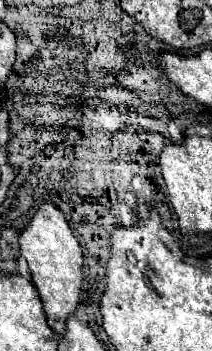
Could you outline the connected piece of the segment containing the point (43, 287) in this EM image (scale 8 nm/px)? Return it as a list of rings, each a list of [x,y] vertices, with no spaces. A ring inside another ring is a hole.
[[[54,204],[48,206],[52,208],[36,208],[32,222],[26,224],[26,228],[22,230],[20,252],[26,254],[32,282],[40,294],[50,328],[62,334],[68,314],[72,314],[76,310],[76,304],[80,302],[82,250],[60,208],[56,208]]]

